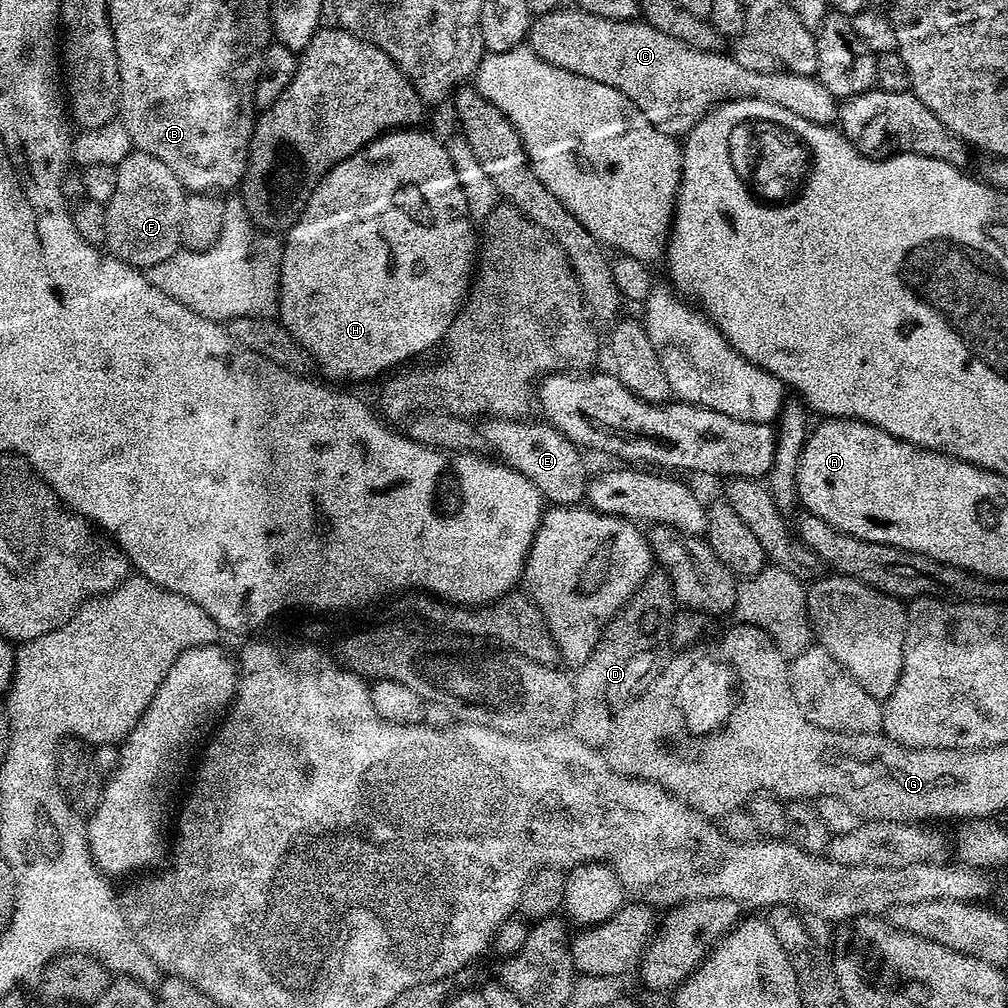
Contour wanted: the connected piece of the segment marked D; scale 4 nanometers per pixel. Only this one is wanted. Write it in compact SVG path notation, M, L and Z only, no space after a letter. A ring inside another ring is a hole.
M656 570L636 595L608 621L592 656L574 676L576 704L572 707L570 728L586 746L607 749L616 734L616 704L631 704L637 696L647 692L660 675L670 652L672 621L677 608L672 579L663 570Z

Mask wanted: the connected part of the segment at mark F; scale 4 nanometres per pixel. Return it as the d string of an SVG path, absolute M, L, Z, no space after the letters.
M133 151L118 168L118 190L106 206L107 251L131 268L141 270L170 262L182 248L182 210L186 210L188 195L166 162Z

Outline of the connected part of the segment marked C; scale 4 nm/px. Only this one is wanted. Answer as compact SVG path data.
M557 10L551 12L550 14L539 17L539 19L533 23L530 37L530 47L532 51L538 54L540 60L550 62L550 66L558 66L570 74L578 74L582 78L590 78L594 82L602 82L602 86L610 86L614 90L618 90L623 96L630 98L630 102L634 102L634 106L638 106L638 110L642 110L644 117L647 118L659 132L667 136L675 136L677 138L687 137L689 132L693 132L693 130L708 117L708 113L711 112L712 109L719 108L721 104L733 104L735 100L761 100L762 102L770 102L774 106L782 106L782 110L790 110L790 114L798 114L798 118L806 118L806 122L814 122L818 126L832 126L840 119L841 101L836 100L834 94L830 94L830 90L826 90L826 86L822 86L822 82L817 80L815 76L799 76L787 70L781 70L774 74L757 74L746 70L742 66L738 66L738 62L731 55L694 50L682 42L674 42L674 38L662 34L662 30L654 30L649 24L643 22L607 20L606 18L598 18L597 16L592 16L589 12L581 12L579 10L571 10L572 12L564 11L565 10Z

